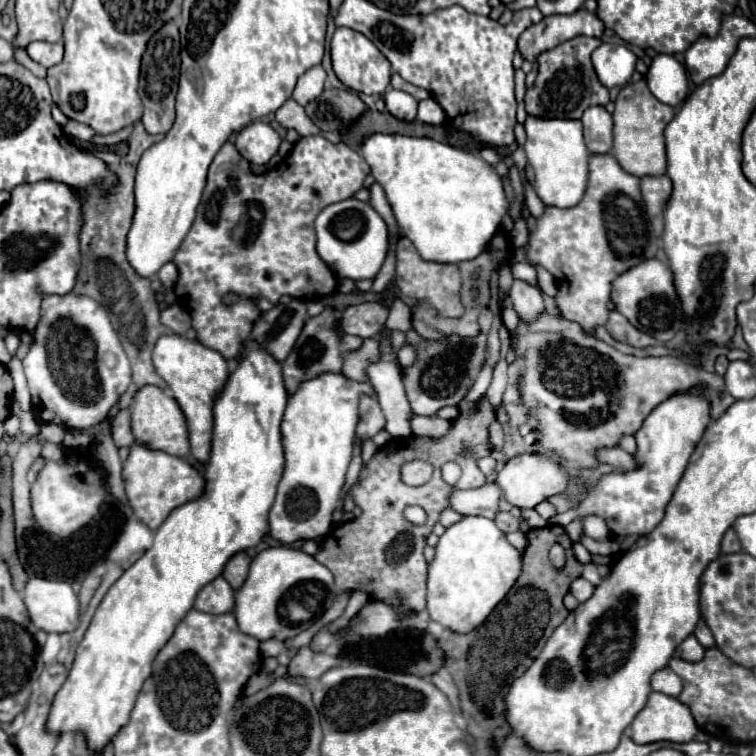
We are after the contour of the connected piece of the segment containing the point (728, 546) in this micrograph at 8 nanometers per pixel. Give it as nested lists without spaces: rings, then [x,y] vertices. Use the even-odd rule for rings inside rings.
[[[730,528],[724,538],[722,538],[722,554],[734,554],[734,552],[740,552],[740,542],[736,538],[736,532]]]

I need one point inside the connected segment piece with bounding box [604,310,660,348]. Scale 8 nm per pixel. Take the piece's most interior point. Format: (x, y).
(621, 330)

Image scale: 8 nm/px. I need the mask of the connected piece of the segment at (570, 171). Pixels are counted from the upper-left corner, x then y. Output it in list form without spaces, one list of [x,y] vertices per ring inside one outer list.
[[[530,116],[524,122],[526,144],[524,152],[530,168],[534,170],[534,190],[546,206],[568,208],[576,206],[584,196],[588,182],[588,158],[590,152],[582,138],[582,122],[568,118],[536,118]]]

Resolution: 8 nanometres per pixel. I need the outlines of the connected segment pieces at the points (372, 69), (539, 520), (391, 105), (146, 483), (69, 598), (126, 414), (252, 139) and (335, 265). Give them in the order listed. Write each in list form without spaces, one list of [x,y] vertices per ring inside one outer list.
[[[336,28],[330,42],[330,52],[332,52],[334,72],[344,86],[362,94],[374,94],[374,96],[384,94],[392,76],[390,62],[384,58],[384,54],[380,54],[380,50],[372,42],[368,42],[368,38],[364,38],[364,34],[348,28]]]
[[[535,509],[521,510],[521,513],[525,513],[525,520],[530,529],[543,528],[548,525],[547,520],[543,519]]]
[[[390,88],[384,94],[384,102],[386,102],[386,110],[392,116],[396,116],[400,120],[414,120],[416,118],[416,106],[418,106],[418,102],[410,94],[406,94],[402,90]]]
[[[138,444],[130,448],[130,456],[124,462],[122,478],[126,484],[126,498],[130,508],[150,530],[158,530],[174,508],[200,498],[206,490],[204,476],[186,460],[166,452],[148,450]]]
[[[34,576],[24,586],[24,604],[30,620],[44,632],[78,628],[78,596],[68,582]]]
[[[120,410],[118,416],[112,422],[112,438],[118,448],[130,448],[134,444],[132,432],[130,432],[130,410]]]
[[[252,122],[236,136],[236,150],[252,164],[266,164],[280,146],[280,136],[270,124]]]
[[[348,198],[326,206],[316,218],[318,254],[330,266],[338,278],[364,280],[374,278],[388,254],[388,226],[380,214],[368,204],[356,198]]]

